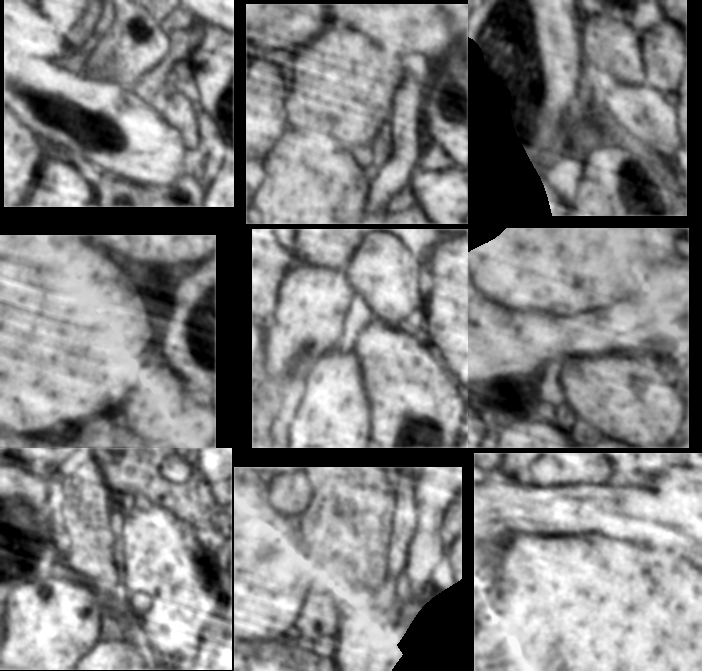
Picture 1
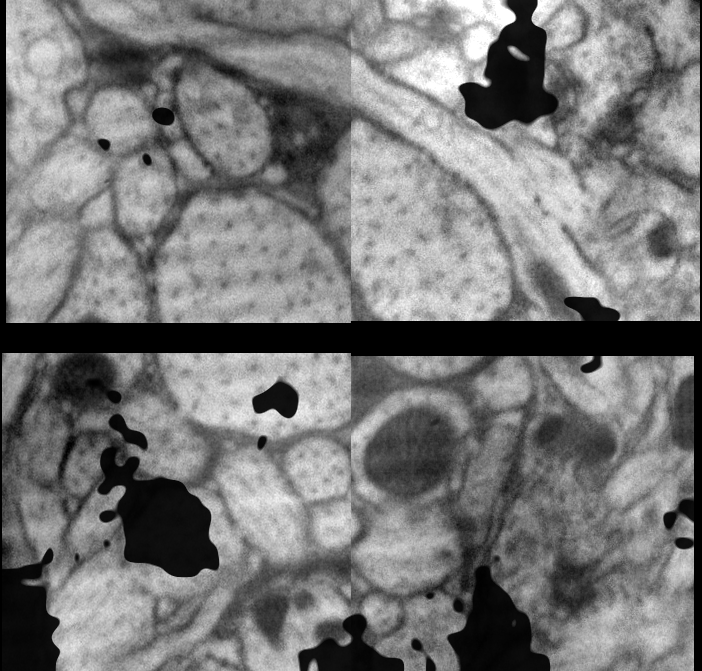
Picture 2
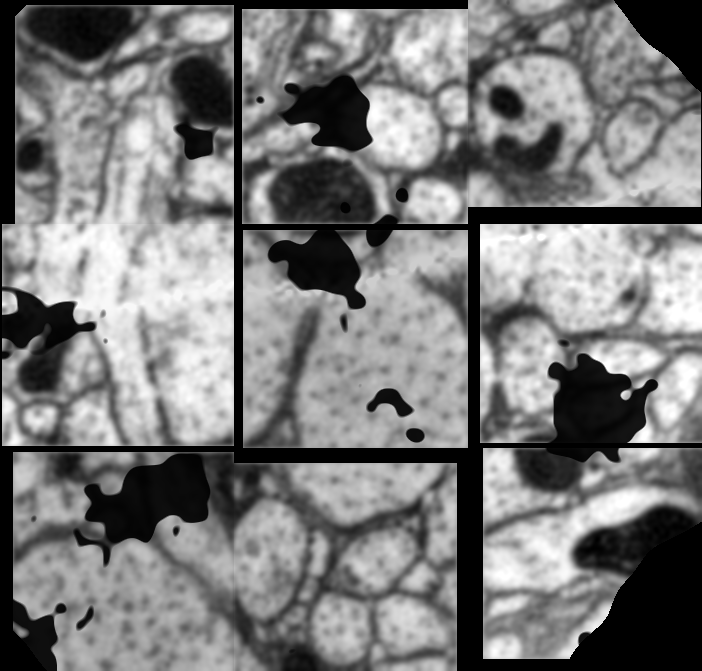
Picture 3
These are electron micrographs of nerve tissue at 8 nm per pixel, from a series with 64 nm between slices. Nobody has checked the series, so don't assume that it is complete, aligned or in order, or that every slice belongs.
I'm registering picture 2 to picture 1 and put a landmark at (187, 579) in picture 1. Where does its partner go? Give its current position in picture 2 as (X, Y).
(544, 576)

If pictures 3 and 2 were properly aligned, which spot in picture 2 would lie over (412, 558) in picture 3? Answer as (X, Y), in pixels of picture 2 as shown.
(120, 222)

